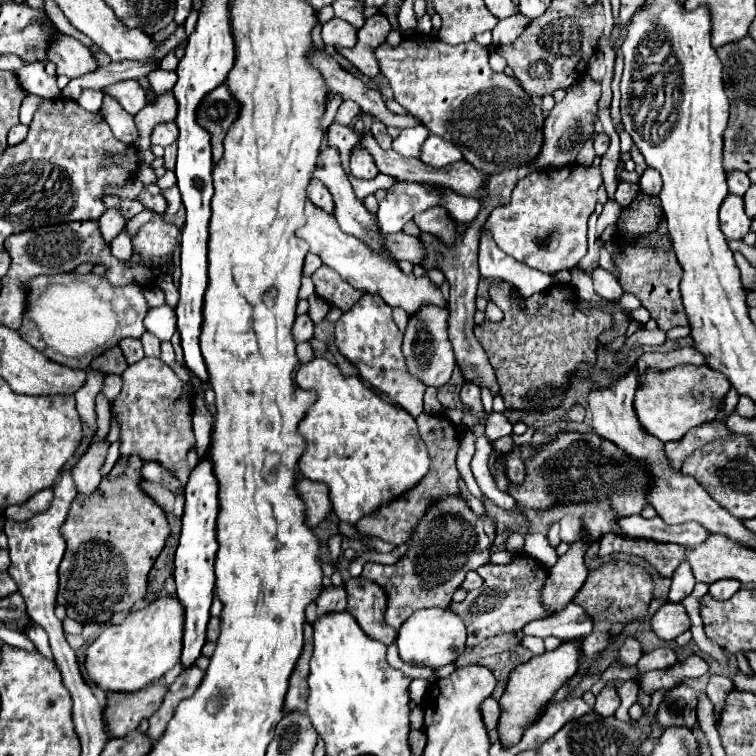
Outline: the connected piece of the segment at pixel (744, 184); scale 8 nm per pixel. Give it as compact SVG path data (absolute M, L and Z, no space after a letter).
M728 171L726 181L728 181L728 187L730 187L730 193L734 193L734 195L744 195L746 189L750 187L750 179L742 171Z

